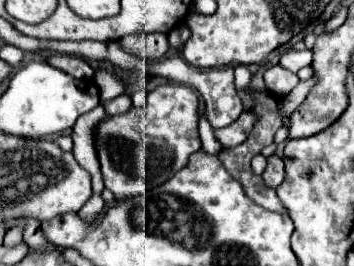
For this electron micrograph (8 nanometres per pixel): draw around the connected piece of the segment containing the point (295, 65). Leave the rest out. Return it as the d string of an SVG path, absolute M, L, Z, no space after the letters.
M292 50L280 56L280 66L288 68L290 72L298 72L302 66L308 66L312 60L310 50Z

